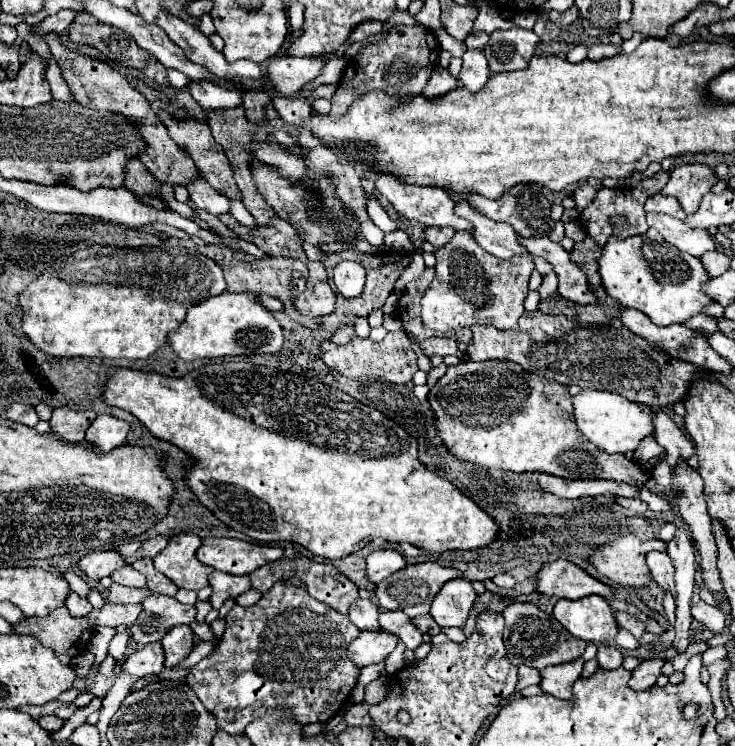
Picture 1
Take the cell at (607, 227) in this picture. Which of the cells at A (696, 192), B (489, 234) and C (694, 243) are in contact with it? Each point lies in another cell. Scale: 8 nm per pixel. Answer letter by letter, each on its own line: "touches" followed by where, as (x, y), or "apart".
A: touches (666, 183)
B: apart
C: touches (646, 220)

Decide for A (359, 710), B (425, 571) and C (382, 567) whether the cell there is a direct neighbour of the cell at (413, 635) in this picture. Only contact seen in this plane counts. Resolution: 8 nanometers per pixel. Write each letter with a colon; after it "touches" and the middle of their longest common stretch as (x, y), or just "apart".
A: apart
B: touches (400, 610)
C: apart

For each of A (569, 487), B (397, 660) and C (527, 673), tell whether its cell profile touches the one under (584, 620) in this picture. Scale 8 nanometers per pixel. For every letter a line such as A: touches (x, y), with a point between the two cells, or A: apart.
A: apart
B: apart
C: apart

